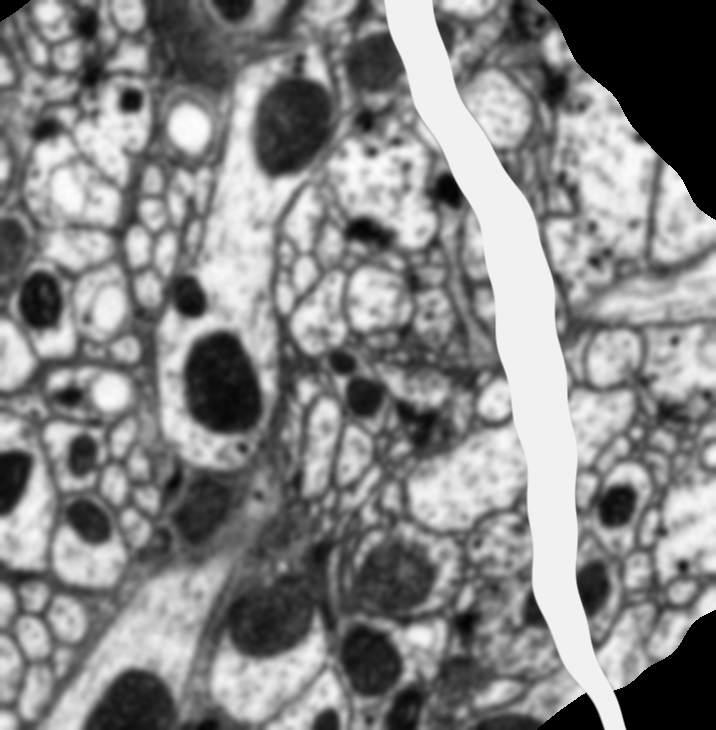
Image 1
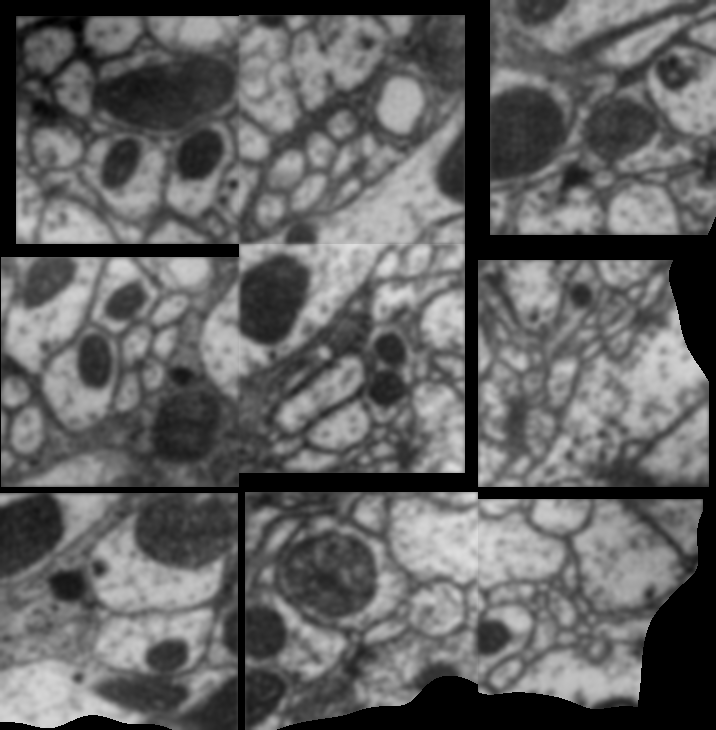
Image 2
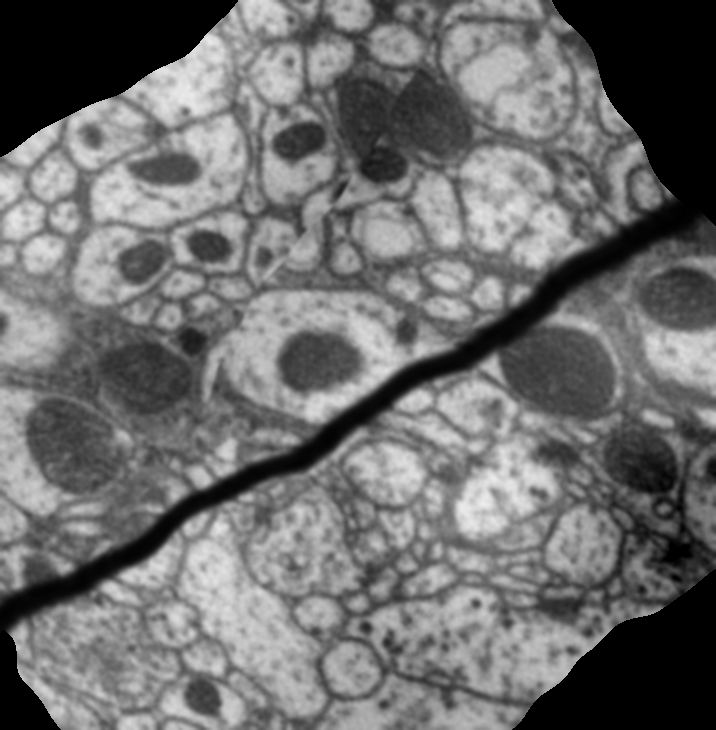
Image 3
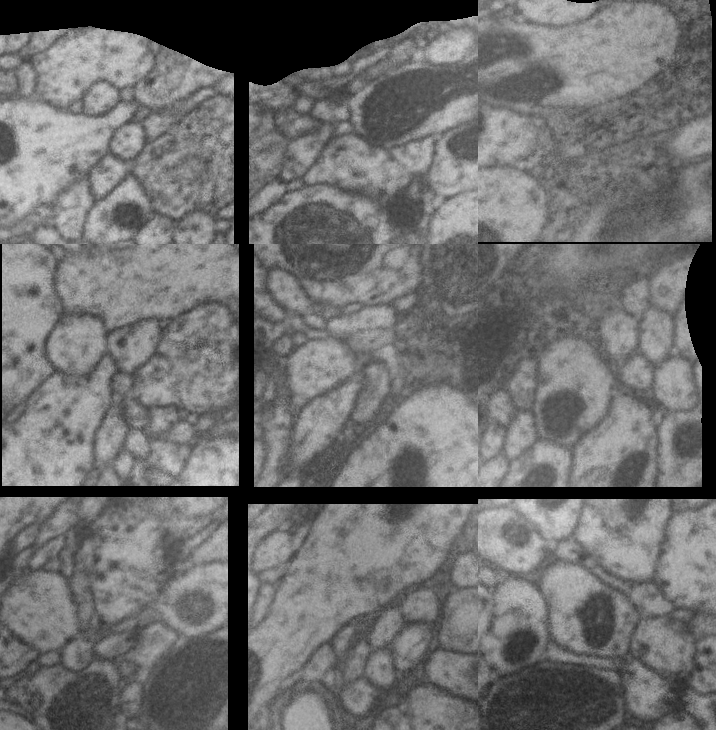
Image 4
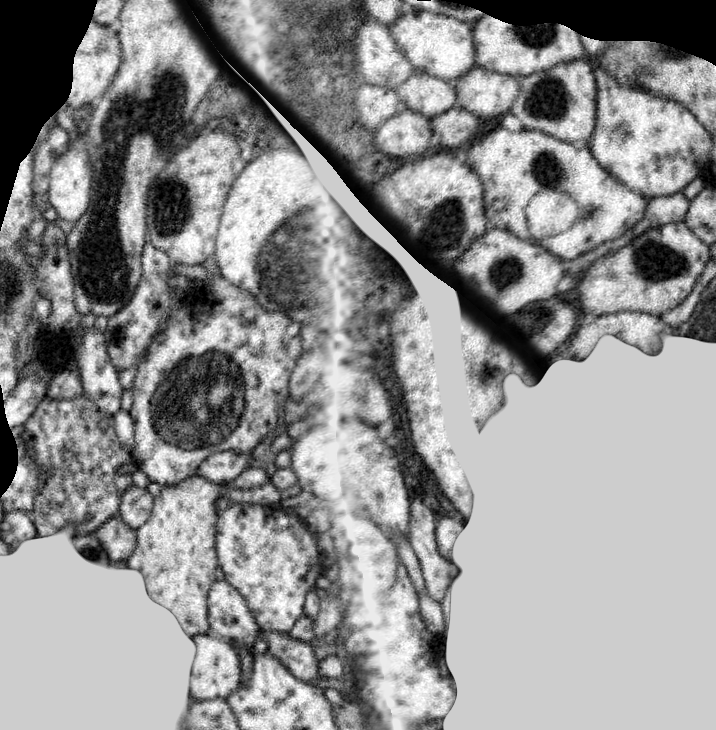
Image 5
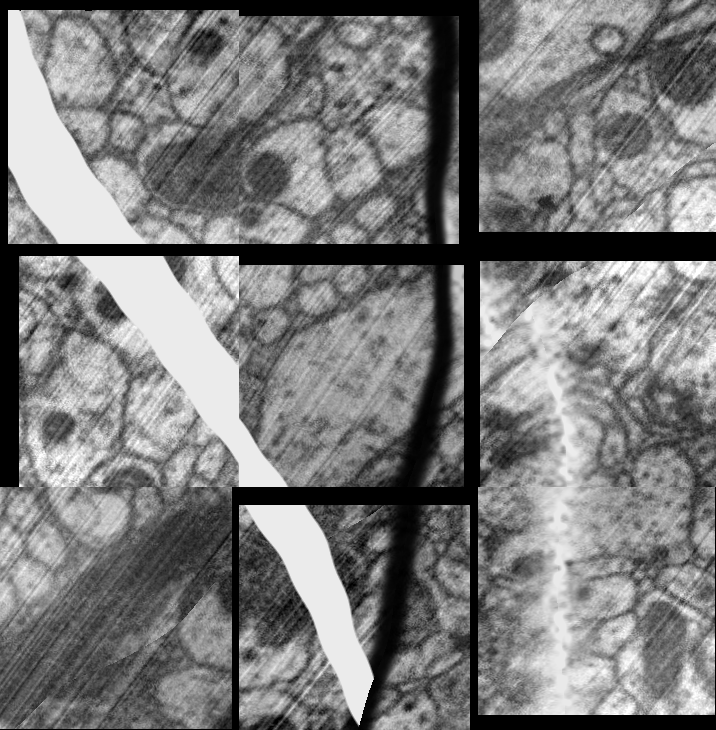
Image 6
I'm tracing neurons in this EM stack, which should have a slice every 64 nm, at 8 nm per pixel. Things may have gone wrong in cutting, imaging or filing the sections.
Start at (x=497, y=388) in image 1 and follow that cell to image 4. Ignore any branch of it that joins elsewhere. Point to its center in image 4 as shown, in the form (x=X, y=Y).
(x=130, y=344)

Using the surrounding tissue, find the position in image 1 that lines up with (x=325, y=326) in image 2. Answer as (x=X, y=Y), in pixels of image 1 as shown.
(x=281, y=380)

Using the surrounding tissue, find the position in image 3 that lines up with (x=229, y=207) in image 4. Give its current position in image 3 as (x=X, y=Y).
(x=135, y=604)

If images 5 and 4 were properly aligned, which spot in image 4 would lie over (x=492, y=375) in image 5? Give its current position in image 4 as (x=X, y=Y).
(x=406, y=477)

